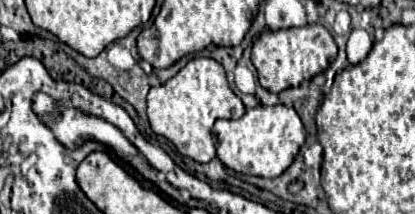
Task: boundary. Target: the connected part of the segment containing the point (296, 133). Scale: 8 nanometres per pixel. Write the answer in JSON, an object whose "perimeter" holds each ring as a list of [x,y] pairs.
{"perimeter":[[[284,104],[278,106],[256,106],[246,110],[238,120],[216,120],[212,128],[216,136],[216,150],[222,164],[238,174],[250,174],[260,178],[280,176],[294,160],[306,140],[306,130],[294,108]]]}

